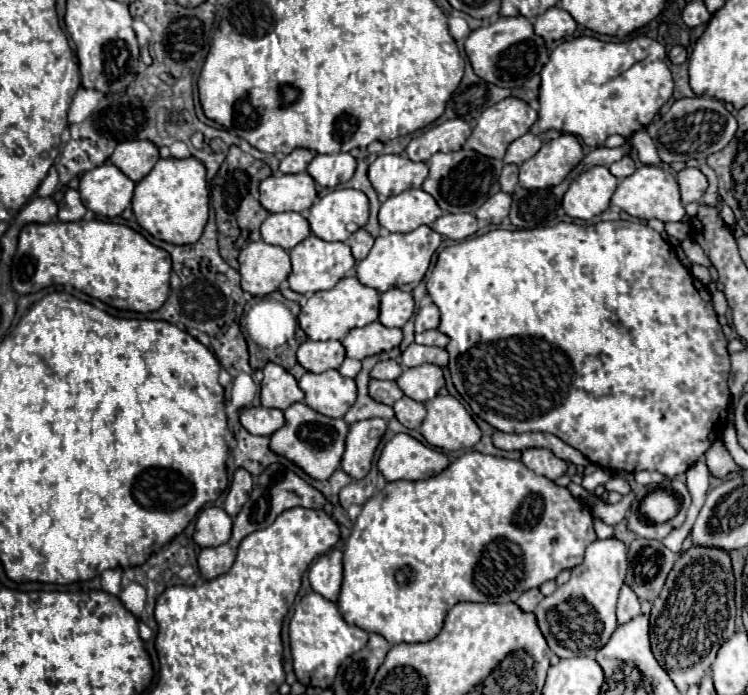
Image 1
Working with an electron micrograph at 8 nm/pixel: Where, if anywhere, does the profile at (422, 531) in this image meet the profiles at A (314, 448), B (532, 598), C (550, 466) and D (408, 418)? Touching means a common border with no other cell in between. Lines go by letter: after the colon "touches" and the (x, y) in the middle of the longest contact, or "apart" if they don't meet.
A: apart
B: touches (524, 593)
C: touches (535, 472)
D: apart

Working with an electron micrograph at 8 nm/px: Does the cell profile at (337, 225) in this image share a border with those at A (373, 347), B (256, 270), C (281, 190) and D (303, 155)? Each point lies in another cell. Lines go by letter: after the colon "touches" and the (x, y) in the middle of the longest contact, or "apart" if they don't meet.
A: apart
B: apart
C: touches (311, 206)
D: apart

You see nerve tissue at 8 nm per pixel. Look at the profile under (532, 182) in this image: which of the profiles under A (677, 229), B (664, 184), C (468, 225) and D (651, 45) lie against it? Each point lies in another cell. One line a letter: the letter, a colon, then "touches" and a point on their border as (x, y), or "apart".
A: apart
B: apart
C: apart
D: touches (568, 133)

